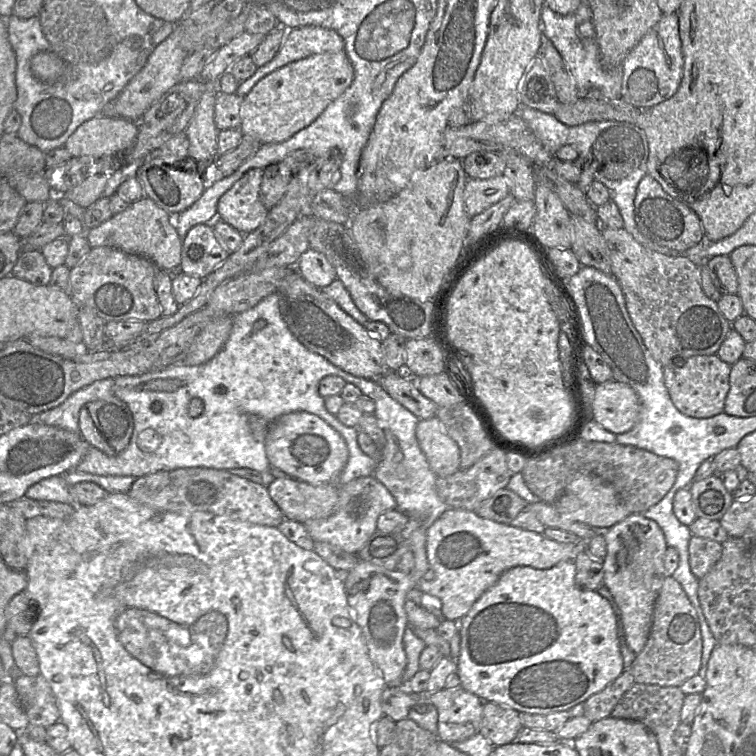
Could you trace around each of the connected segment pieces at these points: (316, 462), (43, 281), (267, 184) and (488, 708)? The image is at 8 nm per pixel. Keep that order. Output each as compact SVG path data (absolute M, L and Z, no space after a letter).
M305 411L287 413L274 420L264 446L272 468L313 485L336 484L349 457L343 437L320 417Z
M24 249L12 270L12 274L32 284L43 286L50 284L52 270L40 250Z
M282 160L263 169L260 199L267 209L276 205L284 196L293 174Z
M484 702L480 734L488 738L495 747L512 743L522 728L519 712L500 704Z

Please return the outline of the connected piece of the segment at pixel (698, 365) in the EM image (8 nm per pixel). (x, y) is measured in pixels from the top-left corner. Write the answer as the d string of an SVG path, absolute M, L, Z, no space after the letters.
M717 354L691 356L680 363L663 367L665 386L674 406L684 415L693 418L710 418L724 412L724 404L730 385L731 365L722 361Z

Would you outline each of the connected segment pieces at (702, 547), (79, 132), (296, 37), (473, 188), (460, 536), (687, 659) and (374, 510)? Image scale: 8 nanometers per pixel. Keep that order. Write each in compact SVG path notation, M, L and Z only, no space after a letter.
M692 535L688 552L691 572L697 579L701 579L721 558L722 545L714 540Z
M98 115L79 126L63 147L72 157L100 158L129 150L137 136L138 122Z
M301 26L288 29L285 39L274 58L248 79L240 82L236 93L246 96L266 75L300 59L314 54L344 51L343 38L332 29L318 26Z
M504 175L488 178L468 178L463 193L464 207L470 218L496 204L510 193Z
M448 509L426 530L429 570L418 588L437 598L444 618L455 621L463 618L505 571L517 566L544 570L562 561L574 561L578 554L588 550L588 541L559 543L543 534L498 523L472 511Z
M667 576L656 599L652 626L643 650L636 655L629 669L635 683L680 687L697 675L702 664L703 640L695 608L682 586Z
M373 475L353 479L338 487L339 501L336 511L327 518L308 520L303 524L314 541L328 542L348 553L356 554L377 531L378 516L385 511L396 509L396 501Z

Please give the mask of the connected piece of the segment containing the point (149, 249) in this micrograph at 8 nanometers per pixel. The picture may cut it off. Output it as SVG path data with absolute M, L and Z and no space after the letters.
M145 197L131 203L126 210L114 215L100 226L86 230L86 238L91 248L114 247L146 257L160 269L171 271L180 266L182 252L182 239L175 228L174 218L175 216Z

